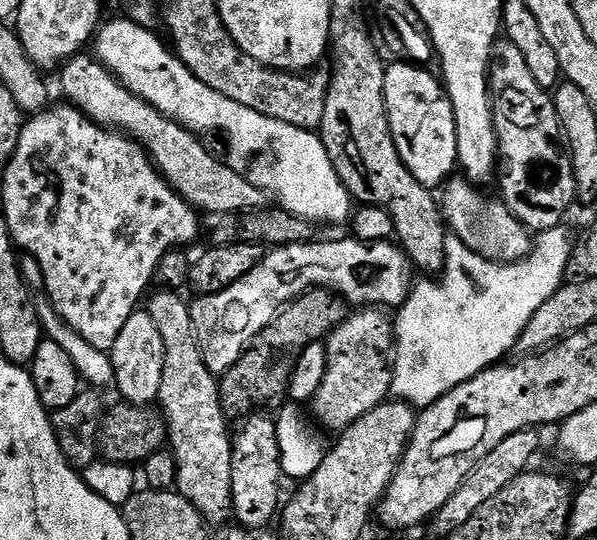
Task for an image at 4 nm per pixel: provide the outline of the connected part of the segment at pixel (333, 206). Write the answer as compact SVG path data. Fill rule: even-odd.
M127 17L119 18L109 23L107 20L94 36L95 58L113 75L123 80L150 106L160 110L167 119L180 123L187 131L225 131L228 134L228 166L238 172L246 172L246 178L258 191L269 196L276 195L275 202L281 208L290 209L293 215L317 224L349 222L354 200L346 185L342 185L316 131L286 125L286 121L266 117L254 109L246 109L246 105L238 105L238 101L230 101L230 97L222 97L222 93L214 93L210 85L202 85L202 81L186 69L173 48L155 35L155 30L138 25ZM259 151L272 152L258 156L248 167L248 162Z

